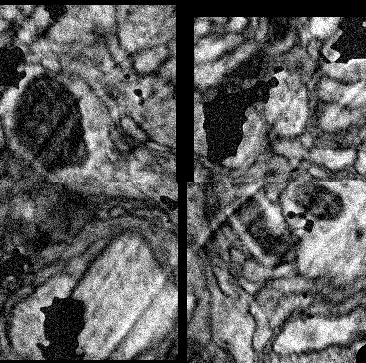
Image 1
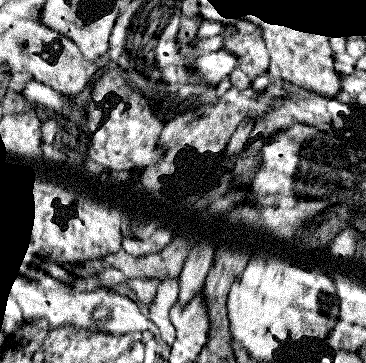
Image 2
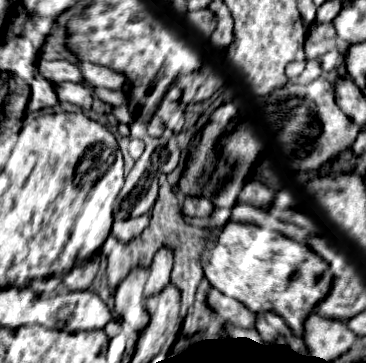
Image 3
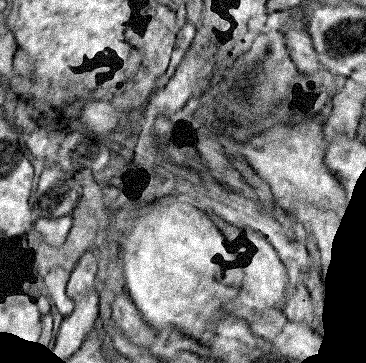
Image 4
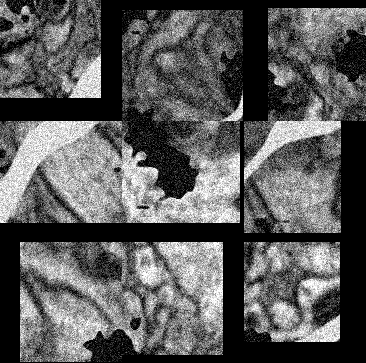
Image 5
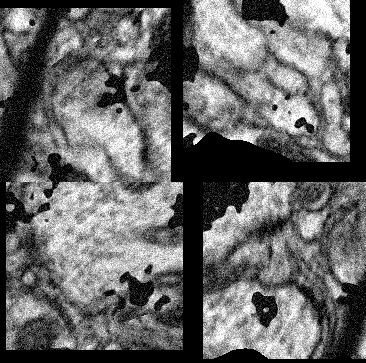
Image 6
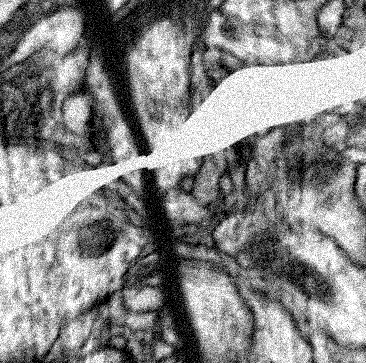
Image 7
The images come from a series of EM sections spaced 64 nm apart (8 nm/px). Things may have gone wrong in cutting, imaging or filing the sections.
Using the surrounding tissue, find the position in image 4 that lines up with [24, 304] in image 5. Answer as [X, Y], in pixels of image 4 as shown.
[208, 234]

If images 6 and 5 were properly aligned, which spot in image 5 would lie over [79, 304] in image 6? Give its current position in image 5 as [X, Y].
[318, 59]

